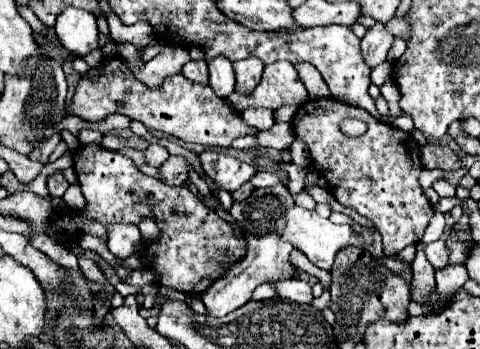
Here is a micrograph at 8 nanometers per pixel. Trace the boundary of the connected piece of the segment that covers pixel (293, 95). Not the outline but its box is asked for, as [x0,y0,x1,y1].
[228,61,308,111]

